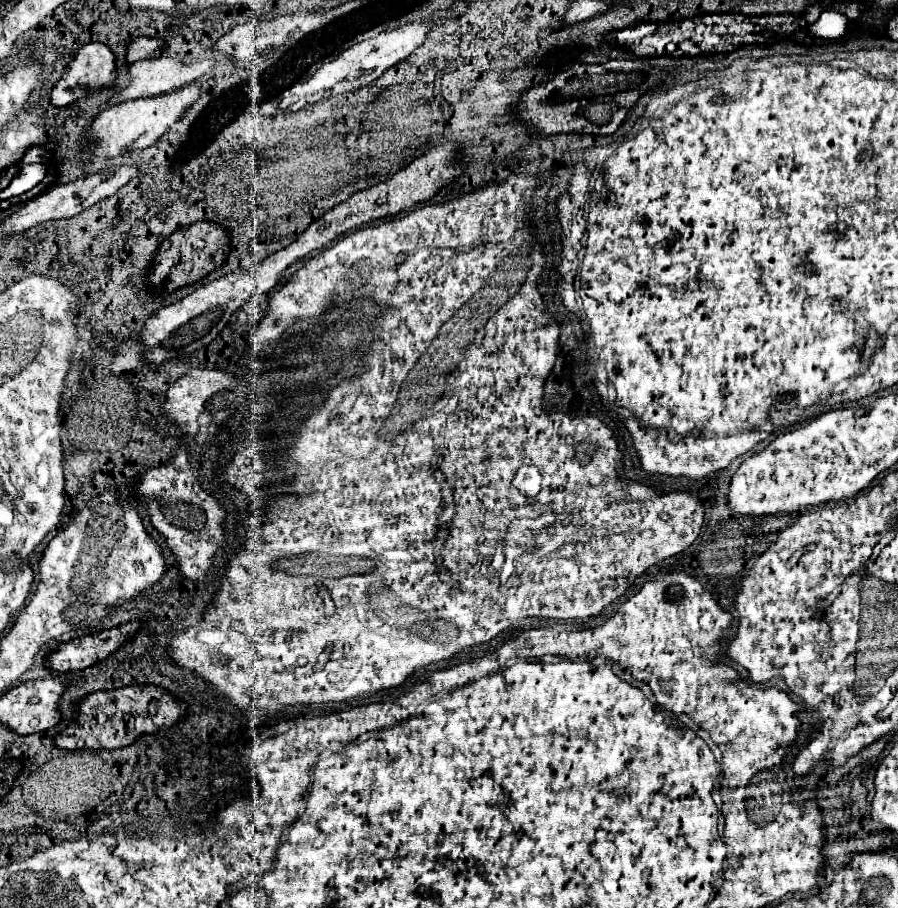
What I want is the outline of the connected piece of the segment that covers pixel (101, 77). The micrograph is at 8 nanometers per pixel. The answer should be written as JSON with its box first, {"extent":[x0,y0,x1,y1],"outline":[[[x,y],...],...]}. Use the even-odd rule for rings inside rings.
{"extent":[49,43,115,107],"outline":[[[103,43],[83,45],[73,61],[65,67],[63,77],[49,91],[53,107],[65,107],[83,99],[97,87],[107,87],[115,81],[115,55]]]}

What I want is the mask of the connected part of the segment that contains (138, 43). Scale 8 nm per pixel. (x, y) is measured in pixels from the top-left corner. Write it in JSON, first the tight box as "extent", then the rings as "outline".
{"extent":[125,37,163,63],"outline":[[[137,37],[129,43],[127,47],[127,55],[125,61],[127,63],[135,63],[141,59],[153,59],[155,51],[163,49],[163,41],[161,39],[153,39],[153,37]]]}

